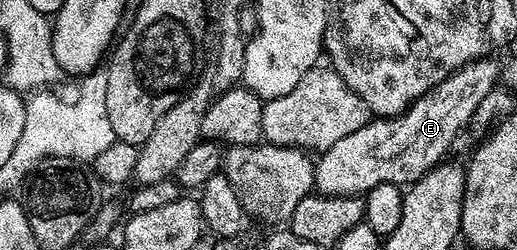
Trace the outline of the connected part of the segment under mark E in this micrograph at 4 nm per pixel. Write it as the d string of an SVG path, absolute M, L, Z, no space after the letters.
M488 57L475 59L466 63L460 71L454 71L445 81L441 81L429 93L425 93L417 101L407 106L407 110L394 117L375 117L357 129L357 133L349 133L349 137L341 137L337 145L318 156L315 166L314 190L321 195L358 195L373 190L382 183L410 185L415 183L427 171L448 158L447 150L455 143L455 138L464 130L468 130L473 113L477 113L477 105L485 101L490 91L495 90L501 79L501 63L498 58Z

